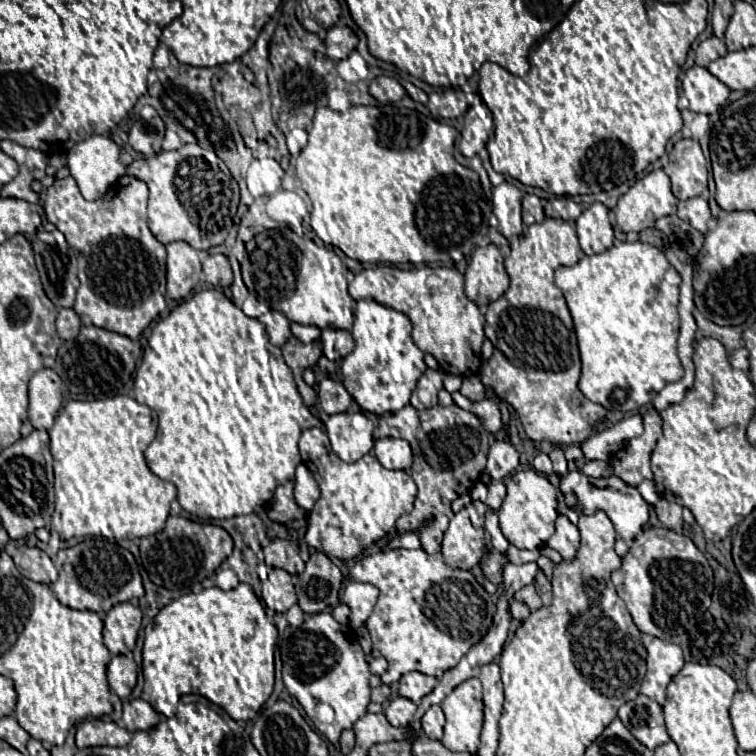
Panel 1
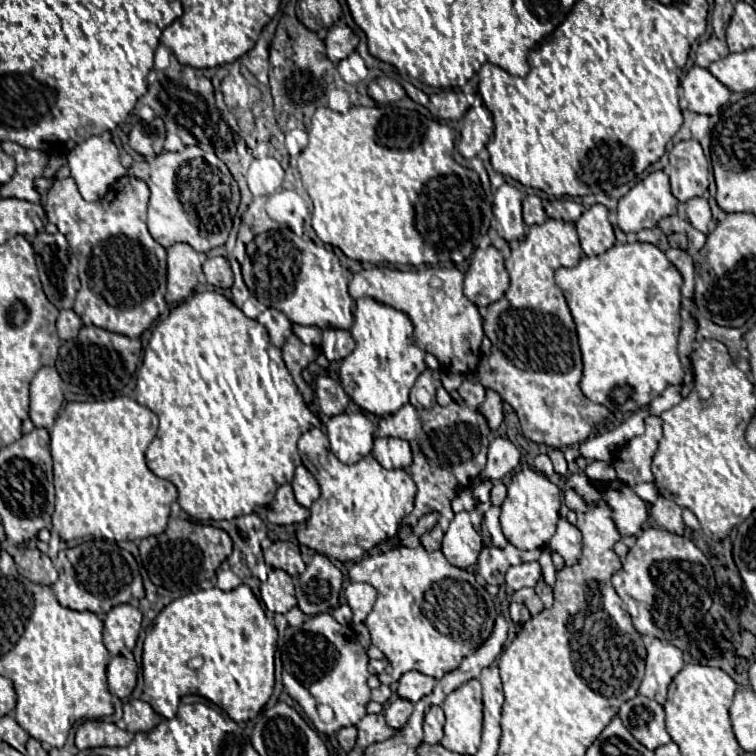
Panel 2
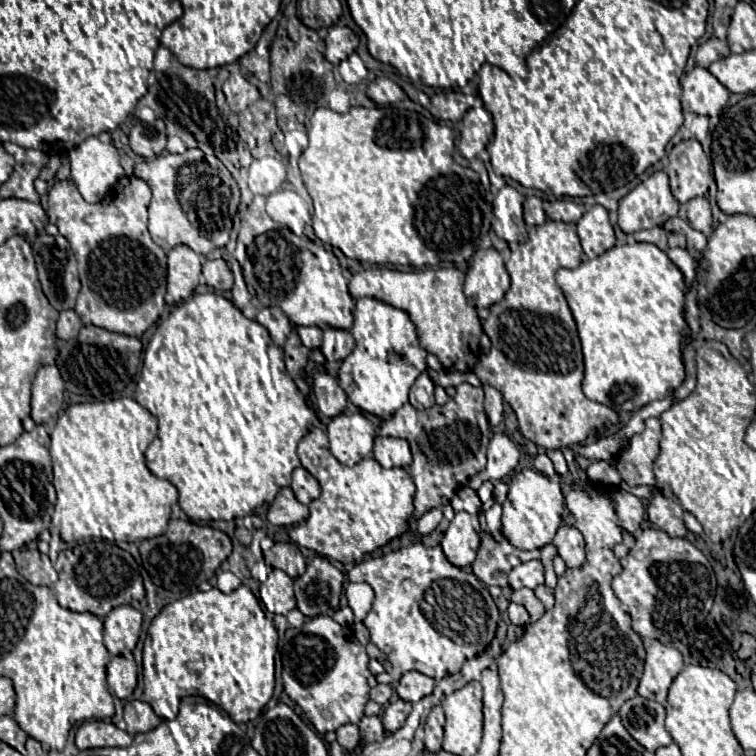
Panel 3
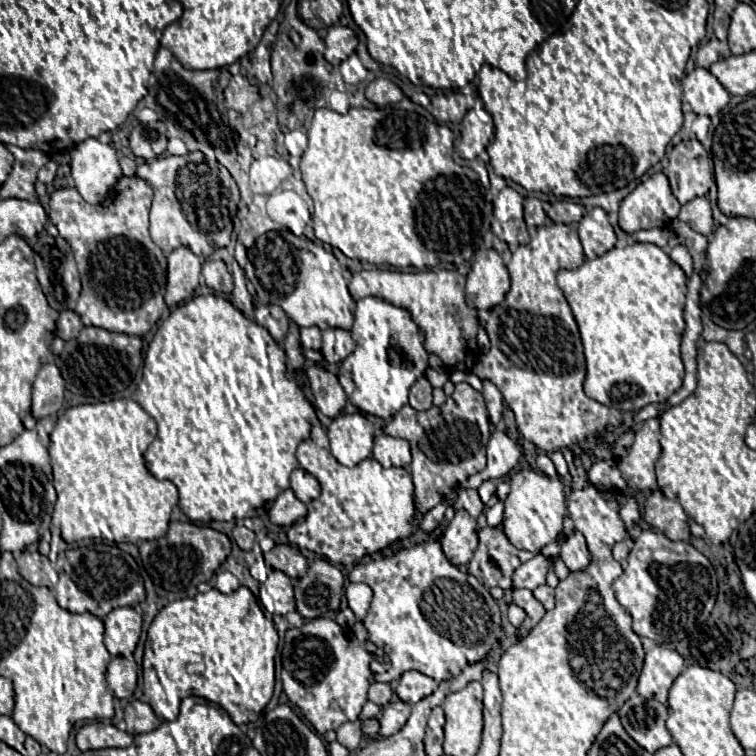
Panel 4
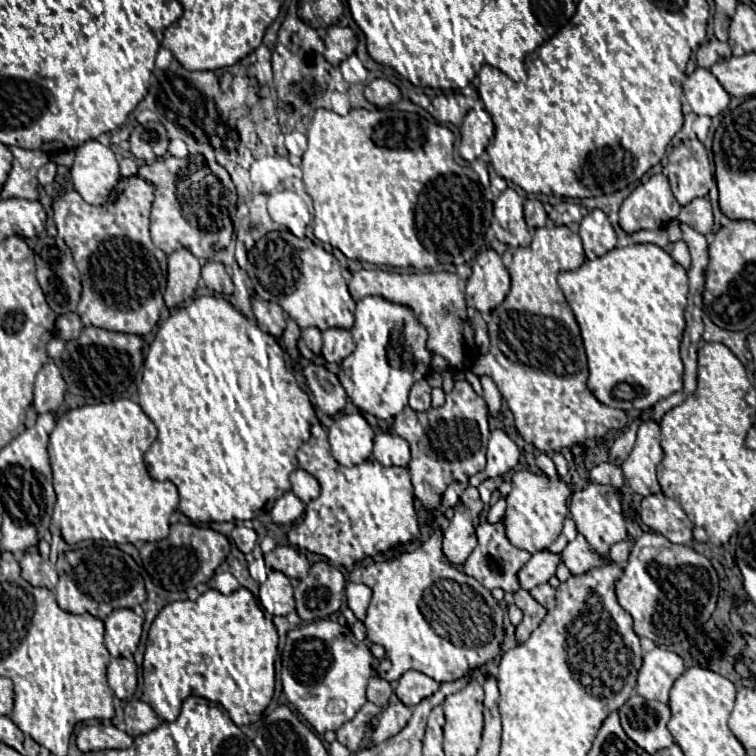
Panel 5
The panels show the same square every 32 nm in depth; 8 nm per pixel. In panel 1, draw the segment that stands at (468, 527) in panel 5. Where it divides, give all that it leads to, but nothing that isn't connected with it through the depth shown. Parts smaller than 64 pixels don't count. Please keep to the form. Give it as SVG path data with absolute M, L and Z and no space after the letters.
M475 500L454 514L442 542L442 556L448 566L472 570L480 564L486 552L484 523L487 510L483 502Z

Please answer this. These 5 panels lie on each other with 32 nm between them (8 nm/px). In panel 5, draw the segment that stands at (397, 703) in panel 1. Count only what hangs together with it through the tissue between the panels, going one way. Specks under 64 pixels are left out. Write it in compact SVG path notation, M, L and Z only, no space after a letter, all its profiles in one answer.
M398 702L398 704L388 704L388 706L382 710L382 714L380 714L378 722L376 722L374 734L370 734L370 744L384 742L384 740L388 740L390 736L398 734L398 732L406 726L406 722L410 720L410 716L412 716L412 708L404 706L402 702Z

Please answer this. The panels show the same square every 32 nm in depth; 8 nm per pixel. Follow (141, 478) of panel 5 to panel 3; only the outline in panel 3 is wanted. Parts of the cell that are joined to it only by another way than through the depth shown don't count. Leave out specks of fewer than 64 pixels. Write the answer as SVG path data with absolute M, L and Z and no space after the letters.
M132 398L108 402L86 402L68 406L56 420L50 432L50 454L54 462L56 508L51 524L60 530L64 542L85 538L104 538L111 542L137 542L166 532L170 506L178 500L178 490L172 482L156 478L144 460L148 444L156 438L158 420Z

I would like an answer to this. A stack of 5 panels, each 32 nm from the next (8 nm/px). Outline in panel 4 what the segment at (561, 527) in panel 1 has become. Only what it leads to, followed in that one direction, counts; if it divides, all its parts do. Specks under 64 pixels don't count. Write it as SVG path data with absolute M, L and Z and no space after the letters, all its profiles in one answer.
M574 530L570 536L564 536L560 532L560 536L556 540L560 542L560 558L566 562L566 566L572 572L584 570L590 564L590 554L588 554L588 548L586 548L586 540L578 530Z

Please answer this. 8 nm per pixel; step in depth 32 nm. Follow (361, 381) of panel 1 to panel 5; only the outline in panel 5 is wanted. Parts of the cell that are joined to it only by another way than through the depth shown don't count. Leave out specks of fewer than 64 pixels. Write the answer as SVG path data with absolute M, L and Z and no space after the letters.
M380 296L362 298L356 304L354 318L350 332L356 350L342 360L338 380L352 404L362 412L382 420L392 420L408 404L412 384L426 378L430 372L432 352L426 348L428 334L408 306L394 304Z

